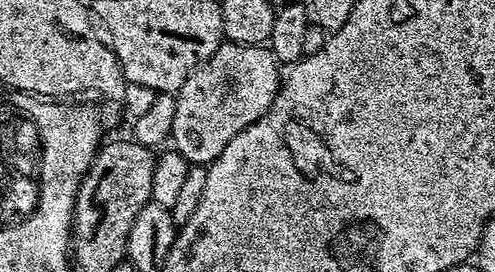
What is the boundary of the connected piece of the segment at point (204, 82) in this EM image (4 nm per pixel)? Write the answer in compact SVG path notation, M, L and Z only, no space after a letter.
M222 41L221 47L193 70L176 91L172 145L190 164L213 162L239 132L255 124L273 106L279 89L279 63L268 45L244 46Z

